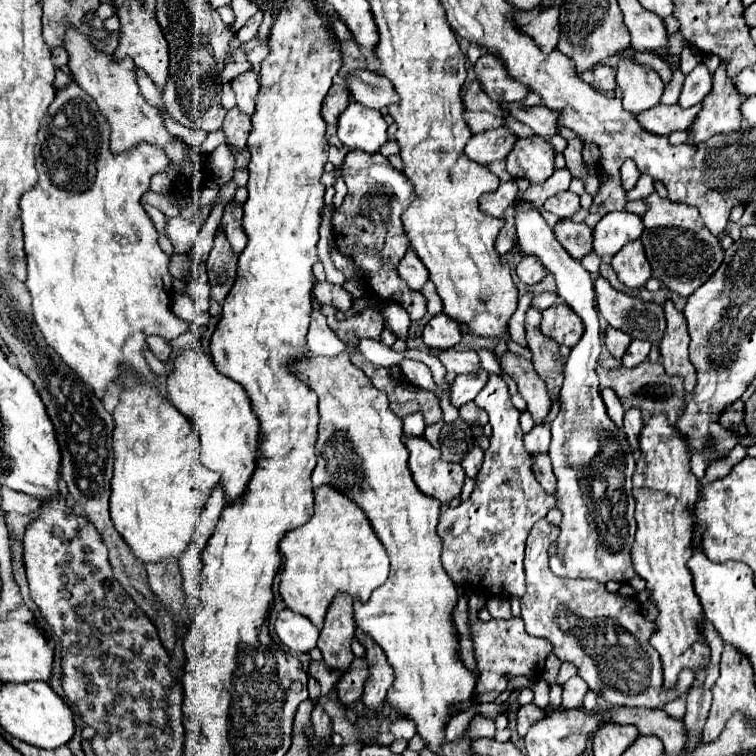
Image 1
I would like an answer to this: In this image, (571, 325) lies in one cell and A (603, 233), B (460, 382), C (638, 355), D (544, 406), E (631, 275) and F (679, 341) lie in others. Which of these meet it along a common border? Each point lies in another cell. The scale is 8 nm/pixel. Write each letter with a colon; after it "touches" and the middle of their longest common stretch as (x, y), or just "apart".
A: apart
B: apart
C: apart
D: apart
E: apart
F: apart

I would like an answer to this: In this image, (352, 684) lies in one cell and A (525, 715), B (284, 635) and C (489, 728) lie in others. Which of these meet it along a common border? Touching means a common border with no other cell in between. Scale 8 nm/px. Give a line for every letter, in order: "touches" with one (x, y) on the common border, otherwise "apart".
A: apart
B: apart
C: apart

